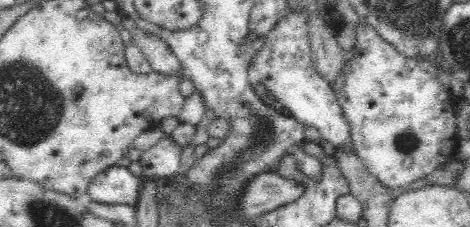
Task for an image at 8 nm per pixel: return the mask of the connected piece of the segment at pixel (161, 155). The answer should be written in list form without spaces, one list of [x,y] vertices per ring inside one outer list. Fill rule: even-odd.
[[[166,135],[155,146],[142,151],[139,162],[142,177],[154,176],[156,179],[176,175],[180,166],[182,148]]]

